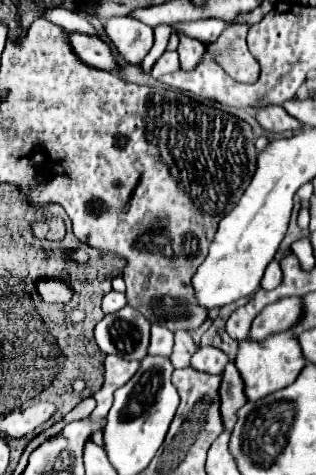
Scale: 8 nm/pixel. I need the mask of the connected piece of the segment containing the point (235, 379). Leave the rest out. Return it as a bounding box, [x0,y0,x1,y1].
[219,363,245,431]

